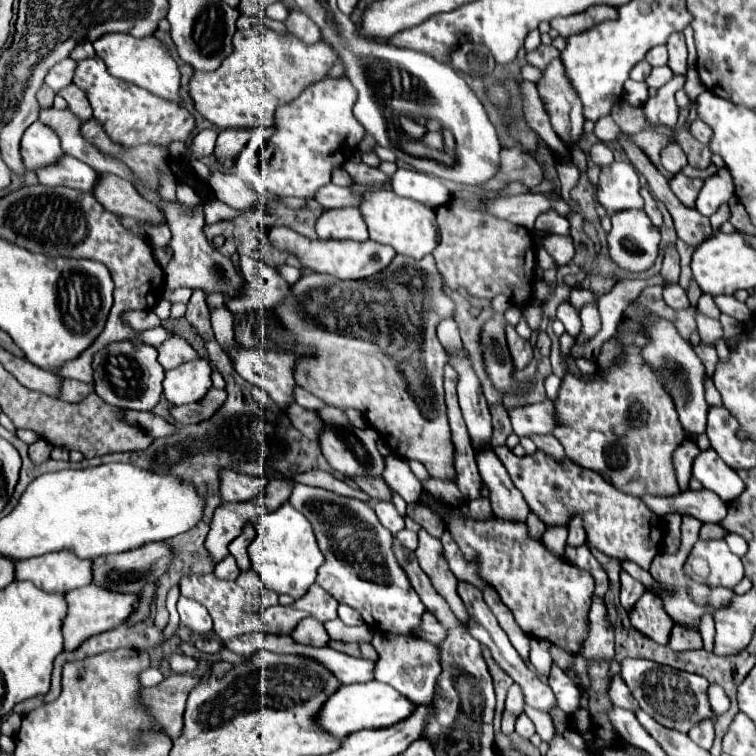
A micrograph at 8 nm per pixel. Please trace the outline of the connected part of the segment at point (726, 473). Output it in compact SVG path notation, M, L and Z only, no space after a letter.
M713 449L703 451L695 459L693 477L703 483L705 489L717 493L725 503L737 499L737 495L741 495L745 489L743 479L731 467L727 467Z

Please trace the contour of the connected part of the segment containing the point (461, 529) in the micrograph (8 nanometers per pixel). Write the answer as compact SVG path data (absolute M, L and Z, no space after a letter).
M421 495L419 505L441 517L463 557L477 563L479 577L499 593L501 601L515 615L517 625L527 635L545 639L571 655L581 653L587 639L587 635L583 635L583 605L591 605L595 589L595 581L589 571L583 571L567 559L549 553L539 539L529 535L525 521L507 521L499 517L475 521L451 517L445 503L429 495Z

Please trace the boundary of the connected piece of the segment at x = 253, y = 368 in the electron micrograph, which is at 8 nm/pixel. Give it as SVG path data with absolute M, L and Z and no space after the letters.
M233 345L229 349L229 357L233 369L249 383L265 389L271 399L285 409L285 403L293 401L293 363L299 353L275 353L269 349L245 349L241 345Z

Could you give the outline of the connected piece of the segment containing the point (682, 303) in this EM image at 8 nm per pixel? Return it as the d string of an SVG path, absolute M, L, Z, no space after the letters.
M673 283L673 285L667 285L663 289L663 301L671 307L671 309L687 309L691 303L687 299L687 293L683 291L681 285Z

